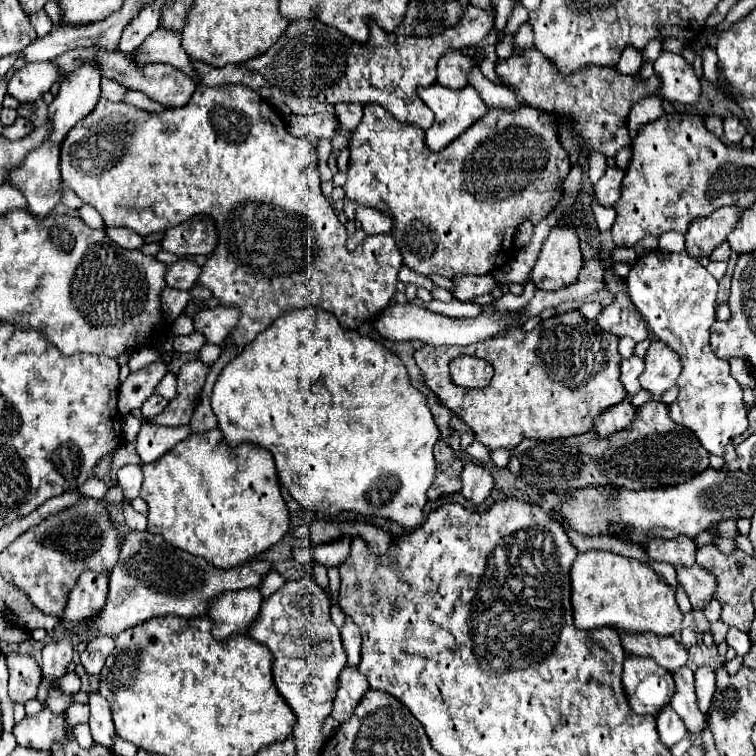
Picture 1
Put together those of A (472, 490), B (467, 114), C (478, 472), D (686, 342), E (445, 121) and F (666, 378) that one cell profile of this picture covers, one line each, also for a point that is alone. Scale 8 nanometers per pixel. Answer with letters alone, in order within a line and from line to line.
A C
B E
D
F

